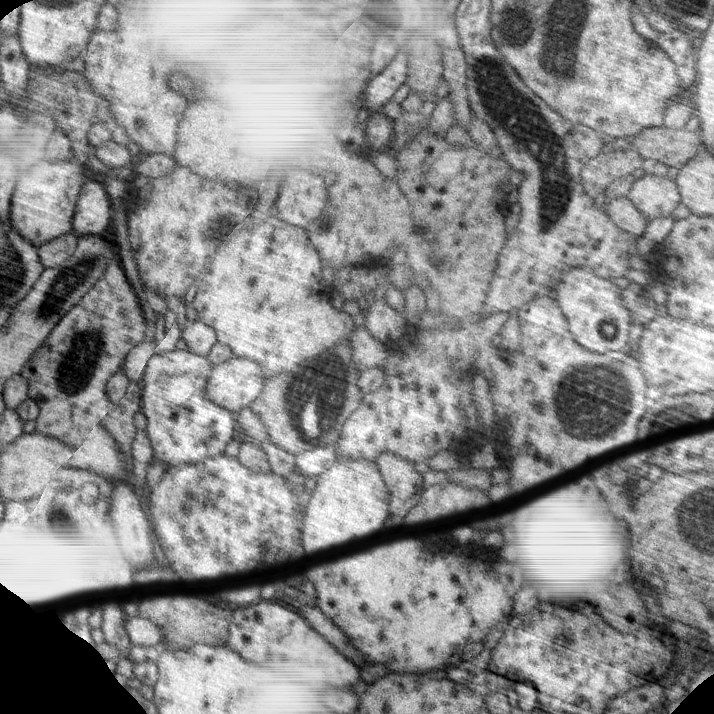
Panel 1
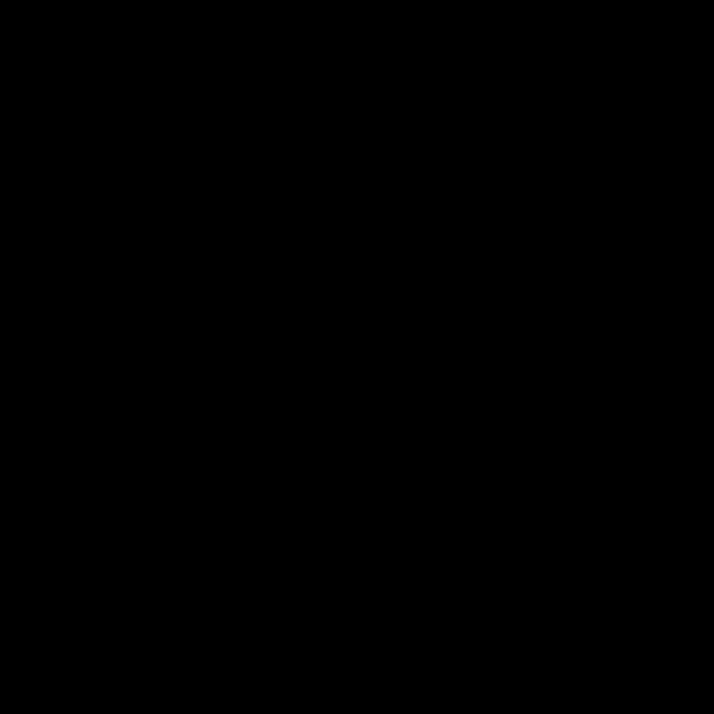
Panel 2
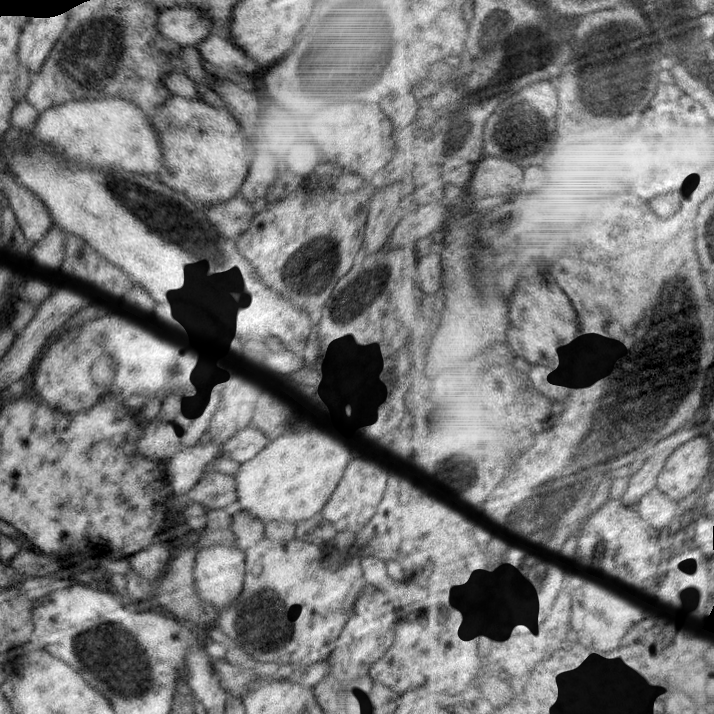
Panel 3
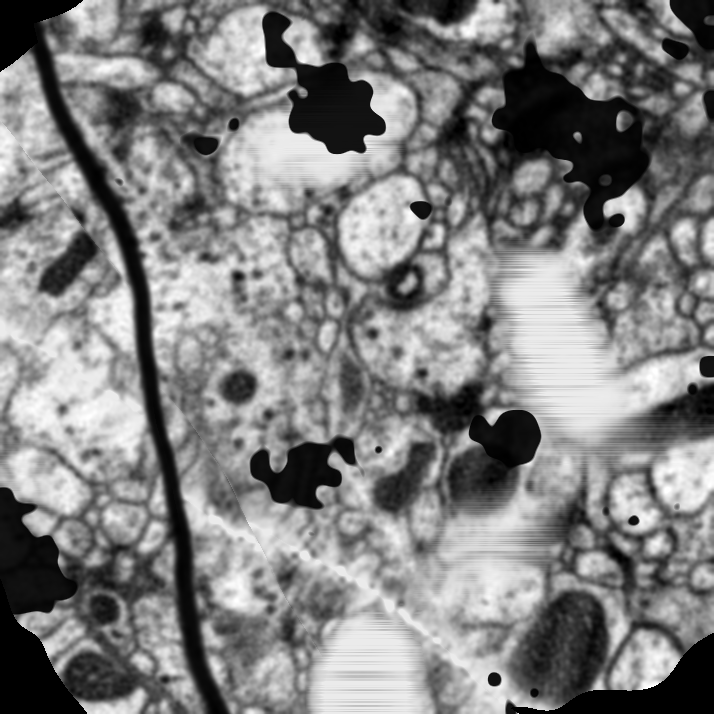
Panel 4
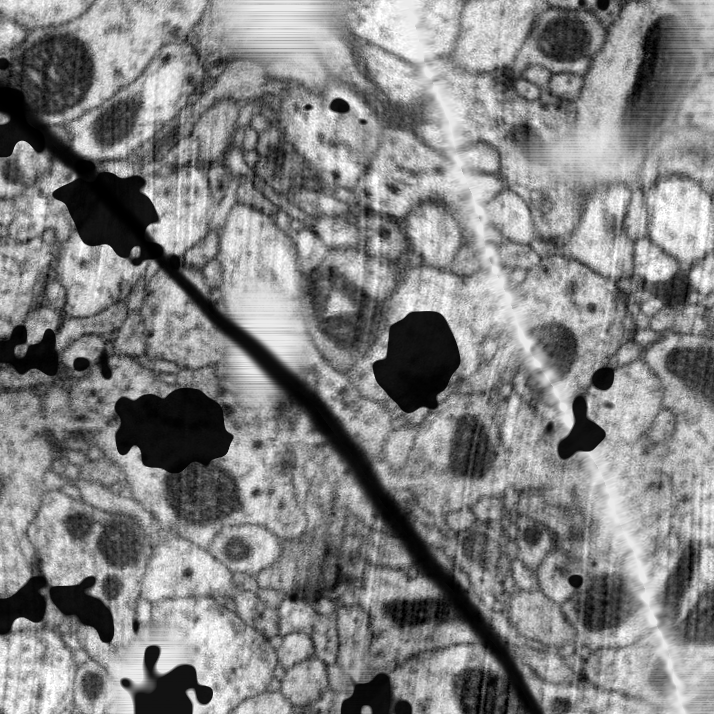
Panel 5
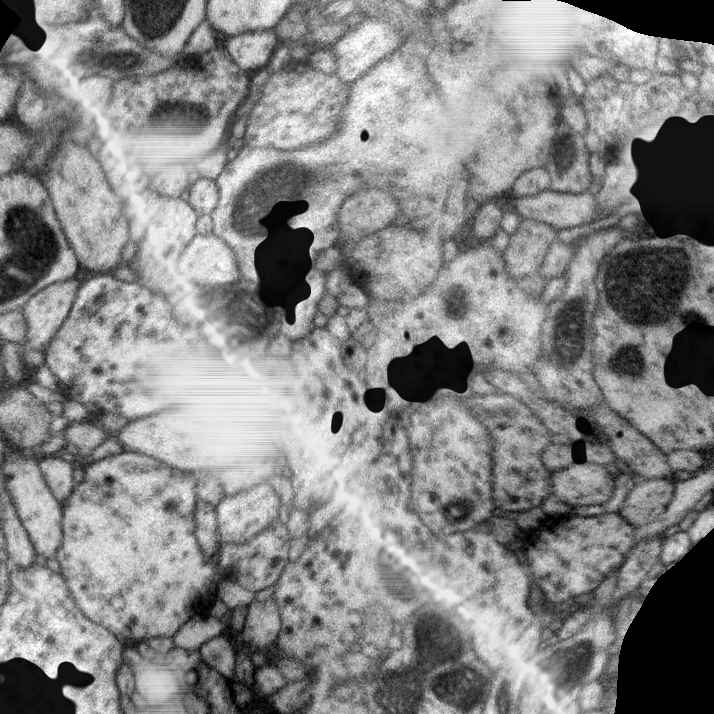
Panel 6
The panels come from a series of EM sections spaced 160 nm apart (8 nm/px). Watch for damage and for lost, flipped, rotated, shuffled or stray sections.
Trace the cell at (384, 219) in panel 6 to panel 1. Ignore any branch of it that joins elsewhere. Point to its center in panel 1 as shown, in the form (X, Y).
(301, 197)

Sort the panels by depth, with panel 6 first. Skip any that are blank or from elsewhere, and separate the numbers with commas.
6, 1, 5, 4, 3

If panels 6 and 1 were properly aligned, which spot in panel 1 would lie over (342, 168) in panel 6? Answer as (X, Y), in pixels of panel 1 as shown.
(267, 202)

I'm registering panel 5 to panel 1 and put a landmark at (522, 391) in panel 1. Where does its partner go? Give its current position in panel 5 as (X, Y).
(254, 441)

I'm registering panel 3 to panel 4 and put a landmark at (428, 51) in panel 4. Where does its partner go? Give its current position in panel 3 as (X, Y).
(154, 623)

